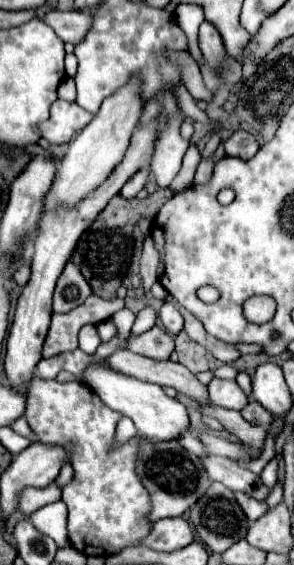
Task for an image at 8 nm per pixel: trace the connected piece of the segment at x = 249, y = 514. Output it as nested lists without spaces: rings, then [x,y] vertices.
[[[236,492],[236,500],[238,500],[240,508],[244,510],[244,514],[246,514],[246,518],[248,518],[250,522],[258,520],[258,518],[260,518],[262,514],[266,514],[266,510],[268,510],[268,504],[266,504],[266,502],[262,502],[262,500],[252,500],[252,496],[248,496],[248,494],[244,494],[244,492]]]

